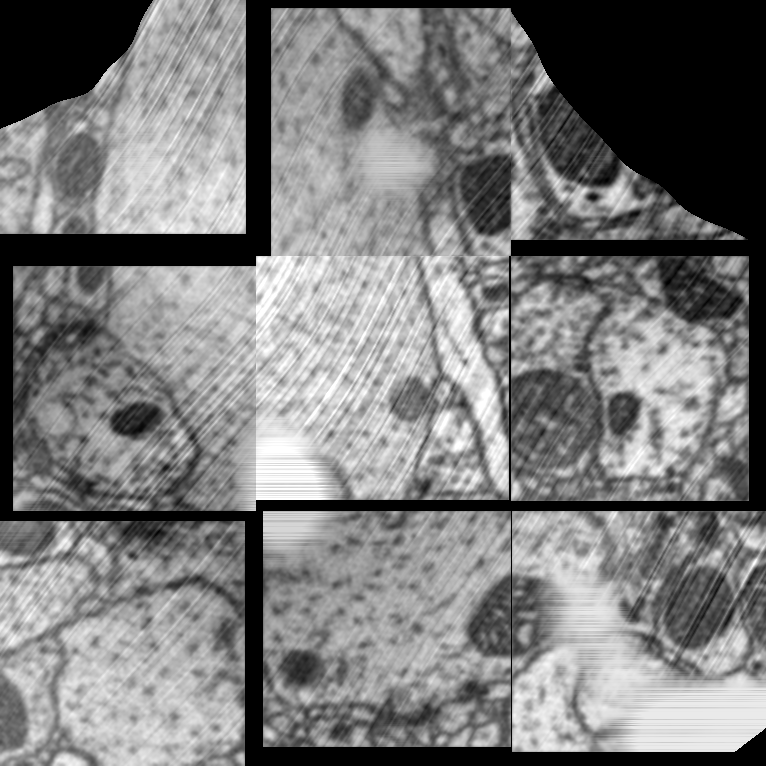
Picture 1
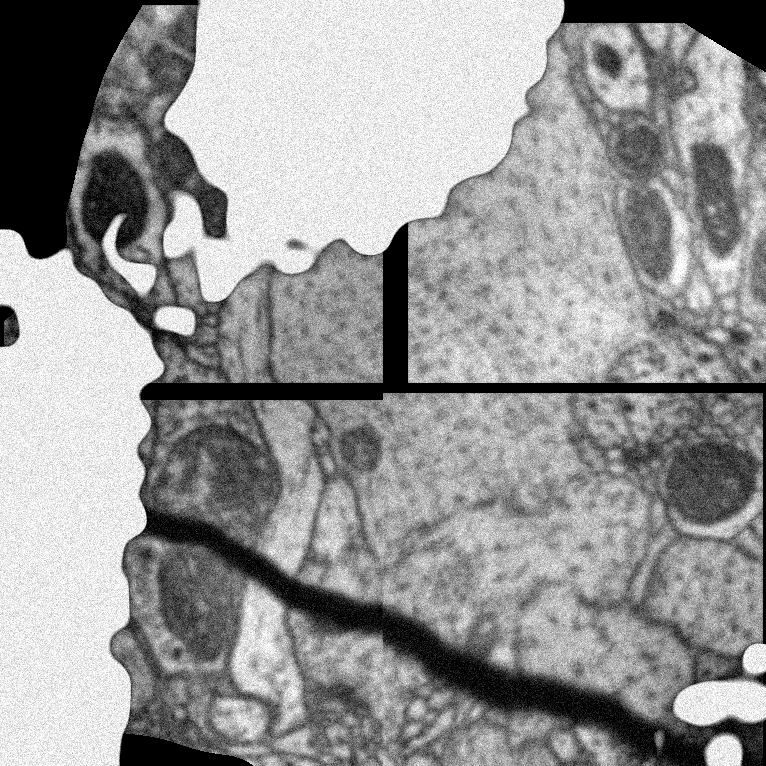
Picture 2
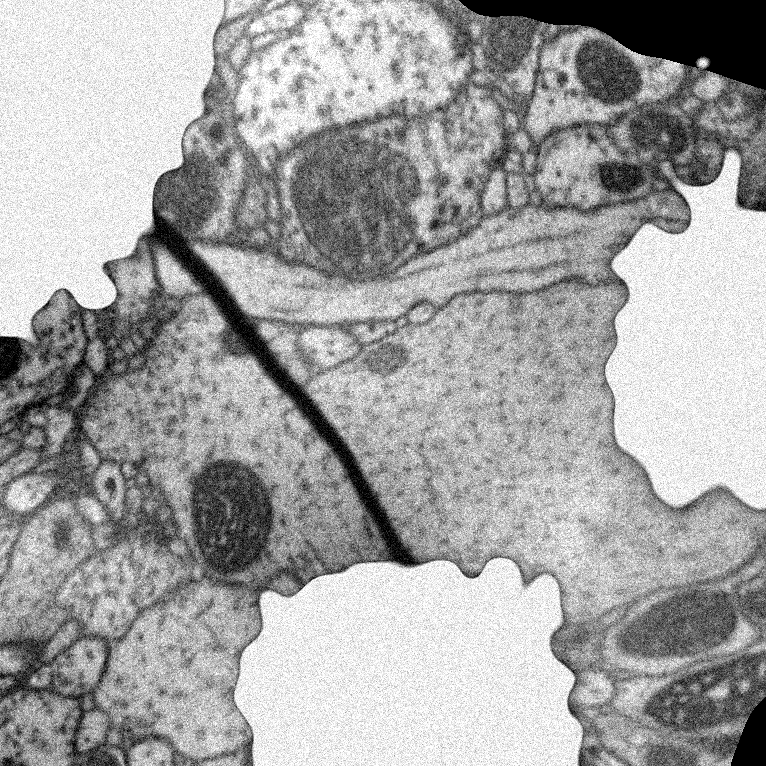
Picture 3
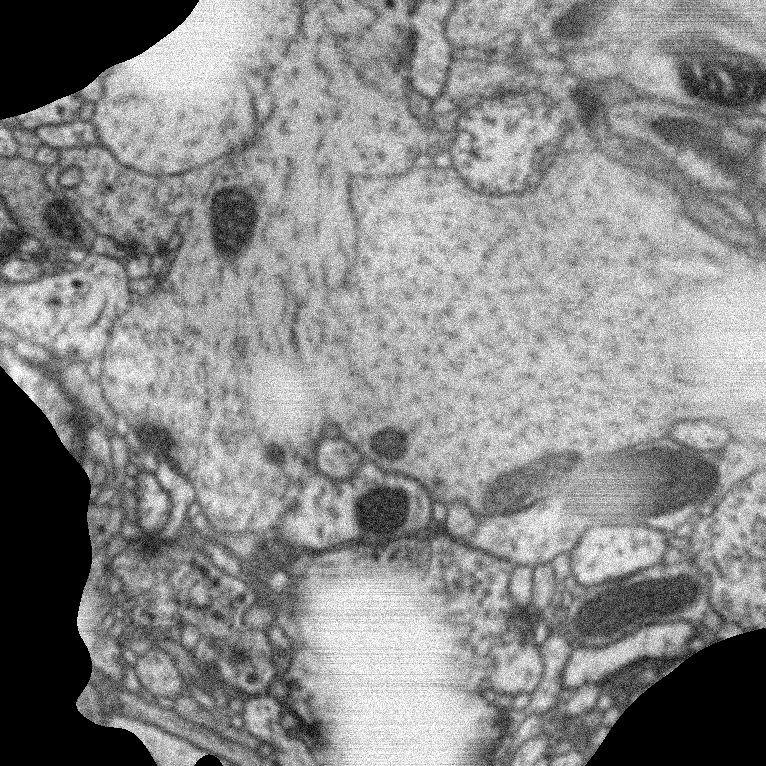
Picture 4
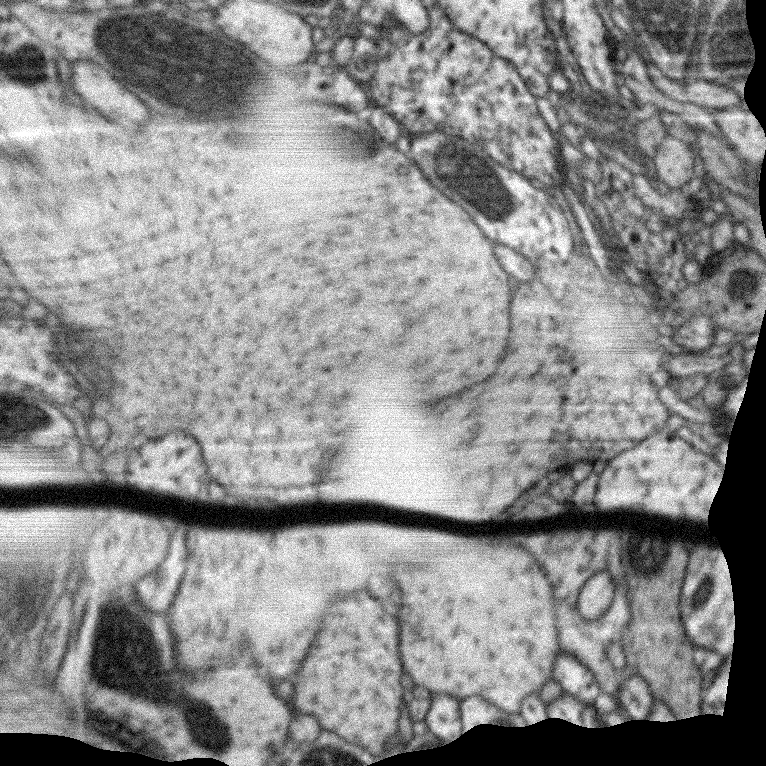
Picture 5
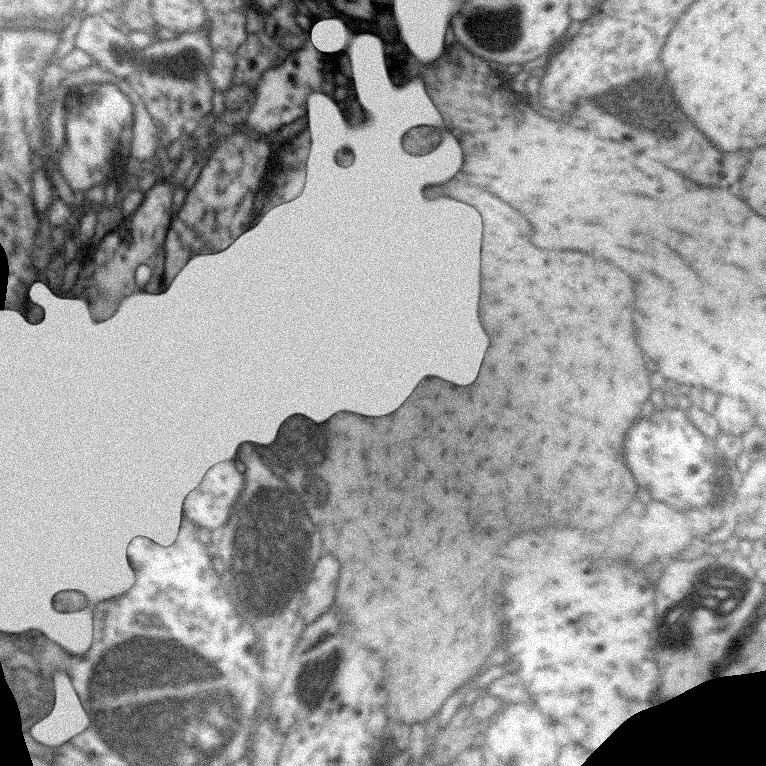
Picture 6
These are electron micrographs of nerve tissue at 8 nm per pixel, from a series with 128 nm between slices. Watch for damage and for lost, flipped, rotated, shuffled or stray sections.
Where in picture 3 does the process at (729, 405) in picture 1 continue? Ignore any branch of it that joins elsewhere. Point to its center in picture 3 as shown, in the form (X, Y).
(289, 15)

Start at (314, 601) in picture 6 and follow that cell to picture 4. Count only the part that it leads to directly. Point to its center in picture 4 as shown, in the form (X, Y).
(703, 435)

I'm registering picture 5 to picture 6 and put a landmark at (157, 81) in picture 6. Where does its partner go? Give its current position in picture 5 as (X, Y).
(612, 111)

